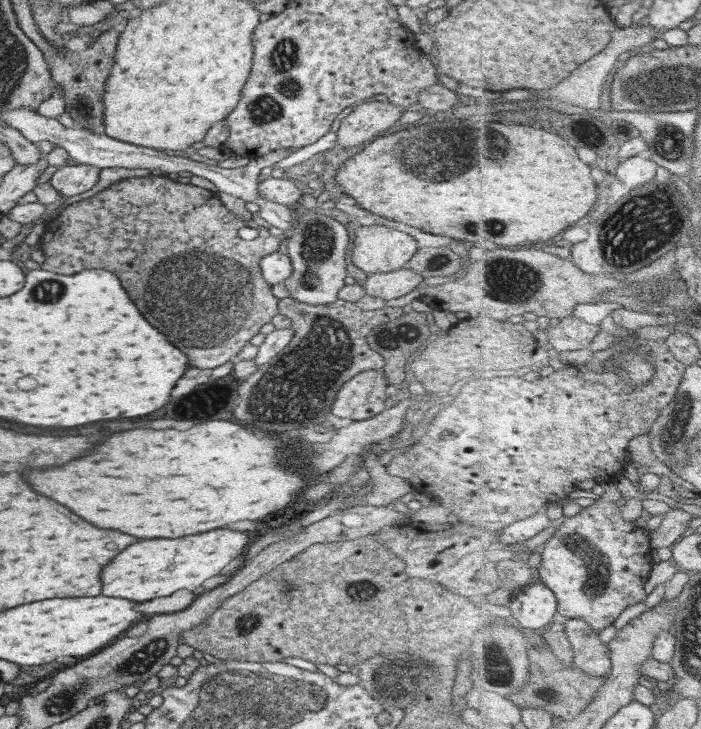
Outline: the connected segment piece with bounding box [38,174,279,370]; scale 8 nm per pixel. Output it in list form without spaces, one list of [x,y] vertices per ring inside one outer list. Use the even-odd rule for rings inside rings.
[[[142,174],[114,182],[92,197],[74,199],[46,222],[38,242],[45,257],[39,268],[55,274],[75,274],[79,272],[79,266],[113,272],[121,280],[121,286],[141,316],[153,328],[161,330],[161,334],[165,334],[177,350],[185,350],[185,358],[189,358],[191,366],[210,370],[239,353],[248,340],[259,332],[259,327],[277,314],[278,299],[271,295],[270,284],[265,282],[258,264],[262,256],[276,251],[278,244],[279,237],[269,234],[267,228],[253,221],[235,219],[221,205],[216,193],[173,181],[163,175]],[[243,226],[255,228],[257,236],[252,240],[240,238],[237,230]]]

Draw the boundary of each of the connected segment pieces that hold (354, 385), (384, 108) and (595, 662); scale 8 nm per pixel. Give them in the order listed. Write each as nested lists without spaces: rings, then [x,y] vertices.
[[[363,370],[344,382],[337,391],[330,412],[337,418],[365,420],[384,409],[386,378],[379,370]]]
[[[366,102],[341,118],[336,134],[336,146],[353,148],[363,142],[377,140],[381,127],[389,127],[399,120],[401,109],[384,102]]]
[[[582,618],[565,621],[566,631],[574,648],[574,665],[585,674],[606,677],[612,671],[610,645],[601,640],[600,633]]]

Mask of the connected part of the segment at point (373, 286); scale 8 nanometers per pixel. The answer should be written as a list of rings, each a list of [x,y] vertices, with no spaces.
[[[401,268],[383,273],[370,273],[364,282],[364,294],[381,300],[399,298],[415,290],[423,279],[412,270]]]

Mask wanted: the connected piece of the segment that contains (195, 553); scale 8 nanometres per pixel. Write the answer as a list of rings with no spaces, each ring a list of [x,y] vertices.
[[[219,528],[219,530],[209,530],[205,534],[193,534],[193,536],[175,538],[175,540],[155,538],[155,540],[135,542],[135,544],[127,546],[125,550],[121,550],[113,558],[113,562],[109,562],[101,570],[101,594],[103,596],[113,596],[113,598],[127,598],[127,600],[135,600],[135,602],[145,602],[145,600],[151,600],[151,598],[169,596],[169,594],[173,594],[175,590],[181,590],[181,588],[185,588],[185,590],[189,590],[192,593],[201,592],[201,582],[228,571],[221,570],[221,568],[225,564],[229,564],[231,560],[239,558],[243,548],[249,544],[249,538],[251,536],[247,532]]]

